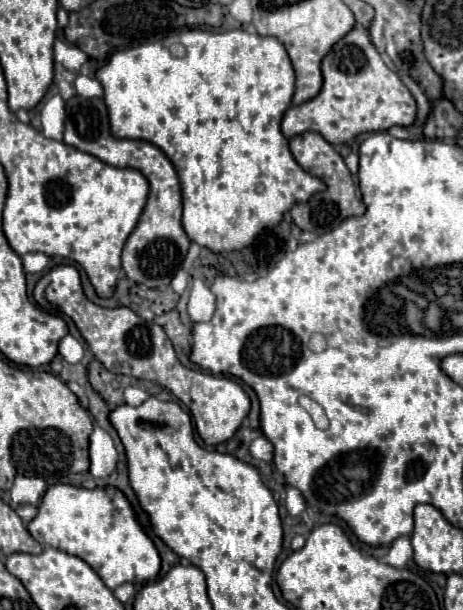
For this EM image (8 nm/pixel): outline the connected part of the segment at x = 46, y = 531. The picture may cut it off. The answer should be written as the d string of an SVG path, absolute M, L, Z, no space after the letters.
M70 484L50 486L28 530L42 546L64 550L88 562L110 590L126 582L150 582L160 572L158 548L144 532L128 498L114 486L94 490Z

